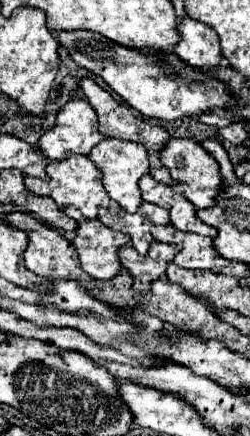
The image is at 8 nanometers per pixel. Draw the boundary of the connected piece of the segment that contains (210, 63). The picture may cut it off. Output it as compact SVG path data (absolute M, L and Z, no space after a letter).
M185 17L179 23L177 31L181 39L173 47L173 51L181 59L185 59L185 63L189 63L191 67L209 67L209 69L219 65L221 47L219 47L217 33L209 25Z

